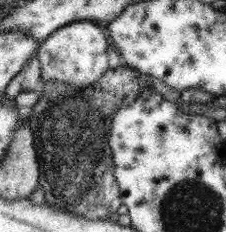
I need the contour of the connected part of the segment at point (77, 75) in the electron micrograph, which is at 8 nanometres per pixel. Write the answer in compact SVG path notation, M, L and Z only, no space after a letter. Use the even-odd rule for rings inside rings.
M77 21L55 29L35 49L40 62L40 84L54 83L54 81L66 83L72 87L88 87L106 73L106 39L102 31L96 27L96 23Z

